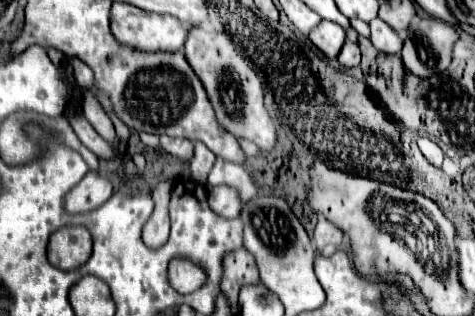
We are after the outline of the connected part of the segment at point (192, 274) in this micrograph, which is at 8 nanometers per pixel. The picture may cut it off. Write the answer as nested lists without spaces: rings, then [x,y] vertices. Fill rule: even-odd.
[[[183,258],[171,260],[167,276],[169,276],[169,284],[183,294],[197,290],[205,282],[203,270],[195,264],[191,264],[189,260],[183,260]]]

